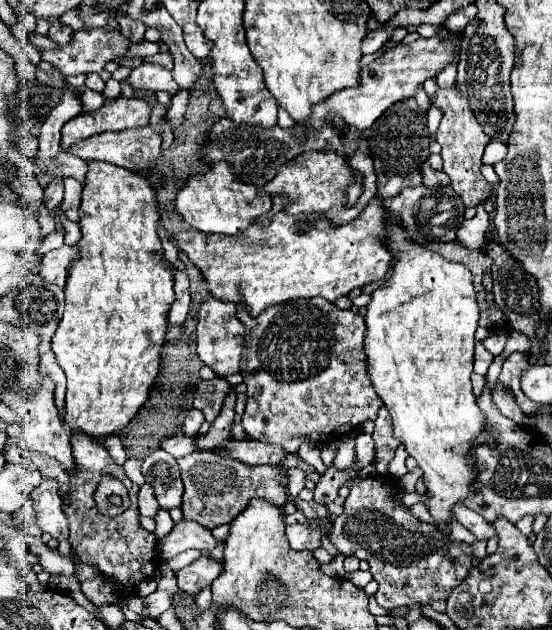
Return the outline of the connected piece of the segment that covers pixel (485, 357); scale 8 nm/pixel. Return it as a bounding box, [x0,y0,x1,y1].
[474,342,494,376]

